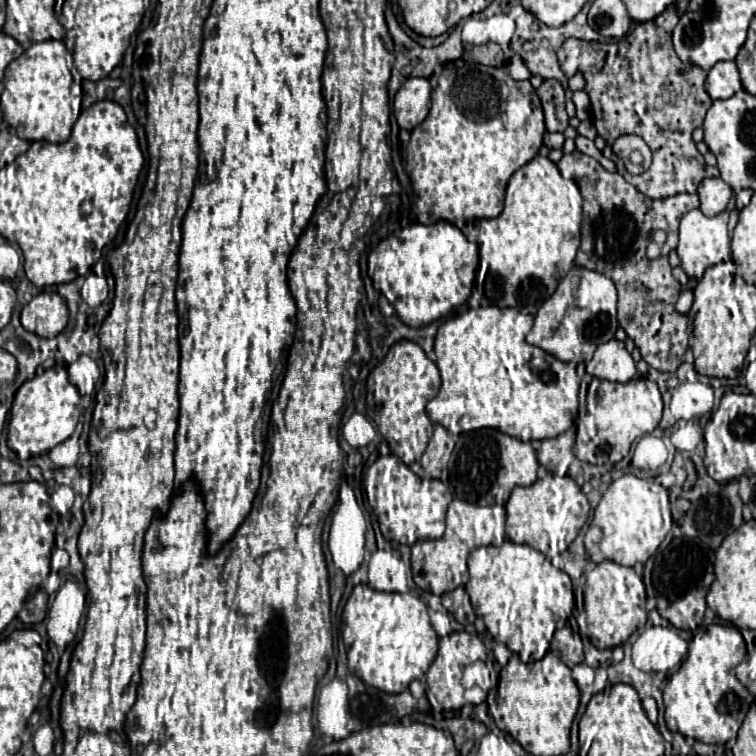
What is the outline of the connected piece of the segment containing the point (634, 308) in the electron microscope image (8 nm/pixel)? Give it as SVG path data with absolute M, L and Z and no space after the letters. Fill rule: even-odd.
M578 151L564 155L558 163L564 179L574 181L584 197L582 237L576 265L584 269L608 269L618 289L618 323L642 353L642 359L662 373L674 373L688 349L688 317L674 311L680 283L668 265L668 253L678 245L678 223L686 211L700 205L698 195L682 193L670 199L648 199L620 173L608 173L594 157ZM662 229L668 239L662 245L660 263L646 257L646 245L652 231Z

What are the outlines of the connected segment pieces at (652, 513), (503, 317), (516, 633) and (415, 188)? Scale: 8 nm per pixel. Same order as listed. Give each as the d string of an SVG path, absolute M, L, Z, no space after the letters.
M632 473L616 479L602 495L598 507L594 509L594 519L584 537L588 557L594 563L606 559L634 567L636 563L646 563L648 557L660 547L673 525L668 490L654 478L640 479Z
M478 307L440 325L434 339L436 365L442 375L440 393L426 405L432 423L444 425L450 433L466 433L482 427L500 429L520 441L550 439L574 425L578 415L580 378L576 364L562 363L540 347L526 343L526 333L532 329L534 317L522 315L518 309Z
M504 541L500 547L474 549L468 557L468 571L470 581L466 583L466 591L476 615L486 623L488 633L524 663L542 659L554 631L572 615L574 593L570 577L530 545L512 541Z
M462 59L448 63L438 79L438 87L432 91L432 109L412 131L406 148L405 170L410 181L408 211L422 225L442 219L456 227L464 227L464 223L472 219L498 217L508 179L538 155L544 133L542 104L530 81L512 81L508 71L500 67L486 67Z

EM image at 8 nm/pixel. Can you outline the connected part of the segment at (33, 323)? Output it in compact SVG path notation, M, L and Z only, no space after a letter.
M56 291L36 295L22 309L22 327L34 335L54 338L68 323L66 301Z

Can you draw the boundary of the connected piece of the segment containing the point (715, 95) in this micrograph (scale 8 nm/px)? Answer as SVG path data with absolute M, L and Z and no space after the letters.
M720 61L708 71L706 91L712 99L728 99L742 89L740 73L734 61Z

